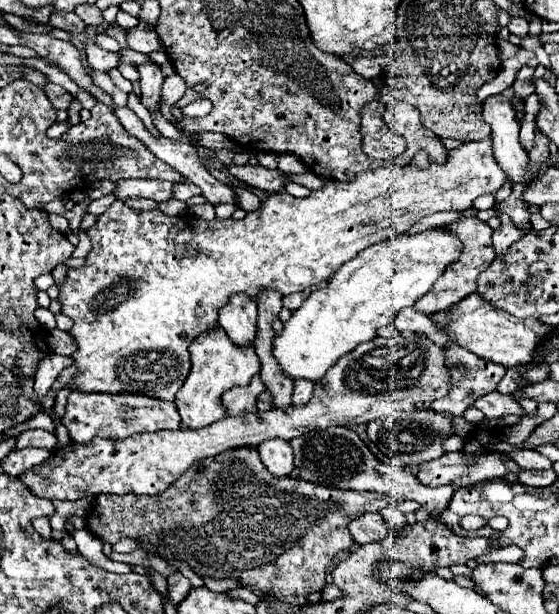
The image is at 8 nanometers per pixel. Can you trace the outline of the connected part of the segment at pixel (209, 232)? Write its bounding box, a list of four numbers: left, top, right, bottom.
[55,139,507,401]

